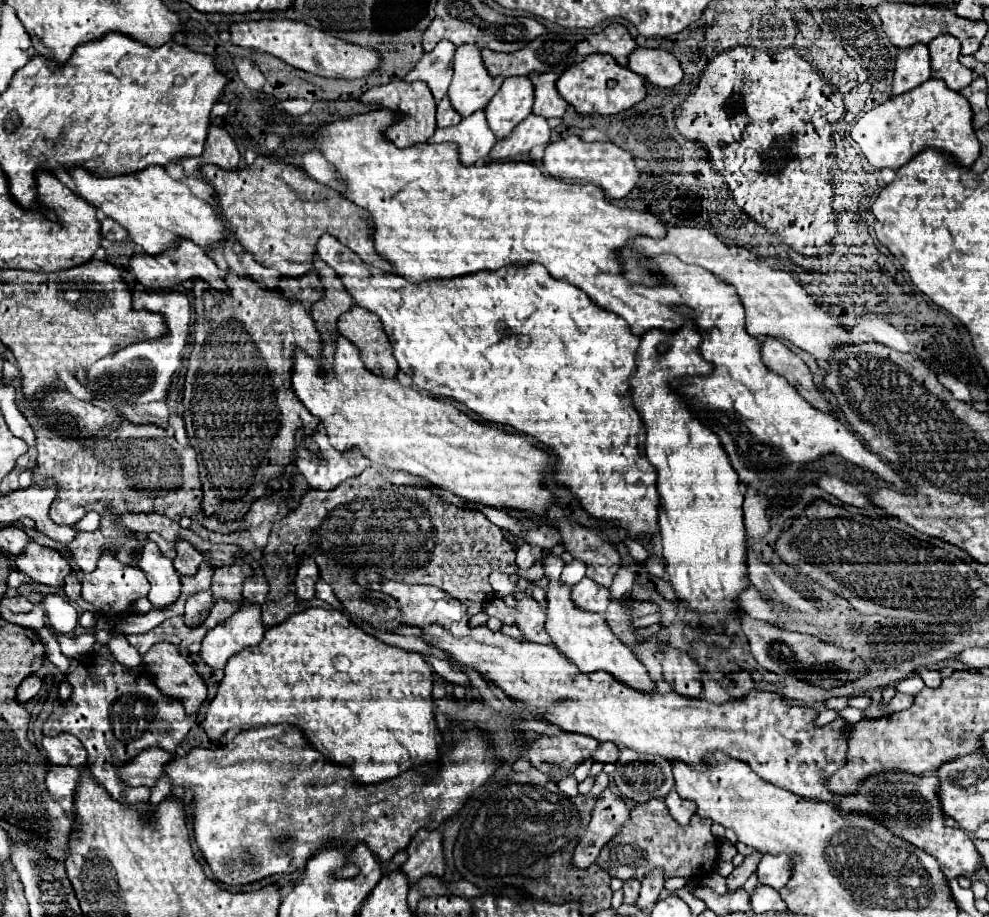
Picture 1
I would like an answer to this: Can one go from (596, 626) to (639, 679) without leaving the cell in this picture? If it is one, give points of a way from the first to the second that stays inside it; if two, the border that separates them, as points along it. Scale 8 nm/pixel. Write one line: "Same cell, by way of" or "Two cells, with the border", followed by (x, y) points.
Same cell, by way of (614, 669)

